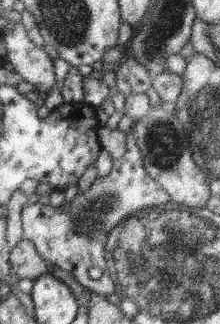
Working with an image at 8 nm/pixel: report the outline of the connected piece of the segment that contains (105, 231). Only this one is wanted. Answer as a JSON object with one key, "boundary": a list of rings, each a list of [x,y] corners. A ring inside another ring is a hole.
{"boundary":[[[136,93],[125,97],[125,101],[123,113],[133,119],[133,124],[127,133],[126,153],[113,162],[109,175],[104,179],[96,177],[88,191],[76,195],[70,202],[68,211],[40,203],[27,204],[21,211],[23,237],[34,244],[36,251],[48,263],[72,273],[87,290],[104,296],[112,295],[117,288],[109,276],[105,260],[109,231],[131,213],[172,201],[162,186],[146,173],[140,148],[133,136],[133,129],[152,109],[150,99],[146,93]]]}

